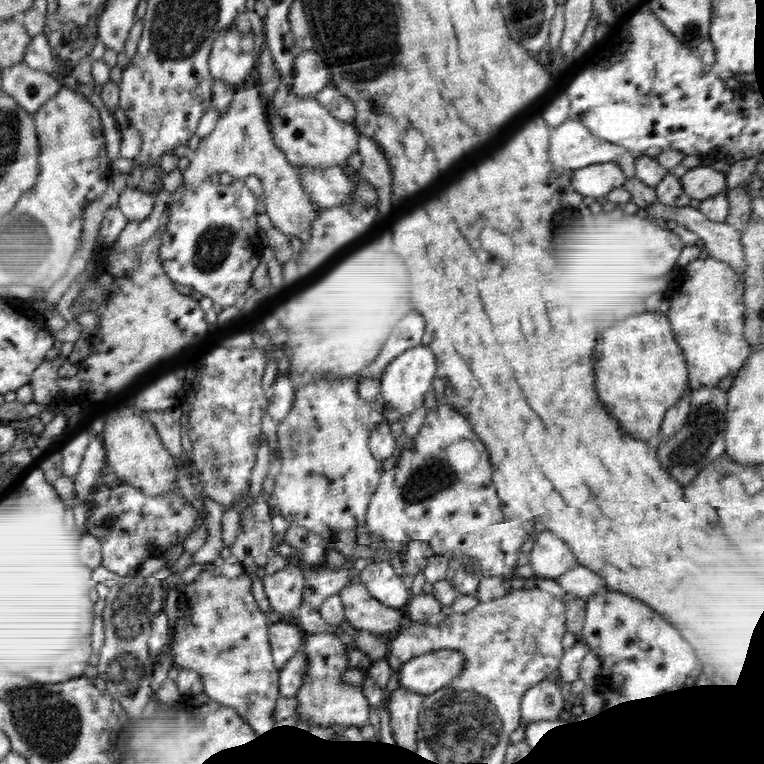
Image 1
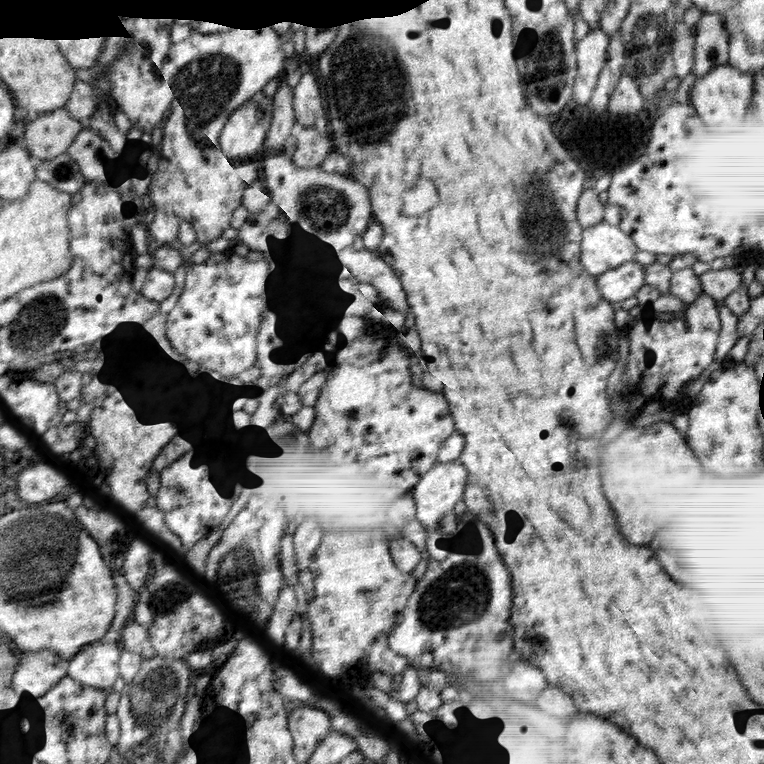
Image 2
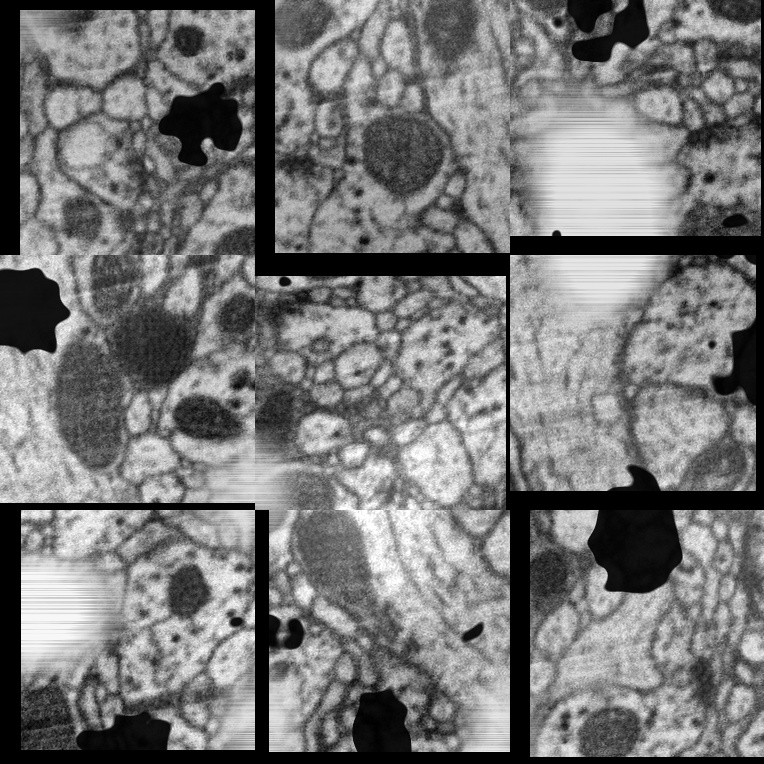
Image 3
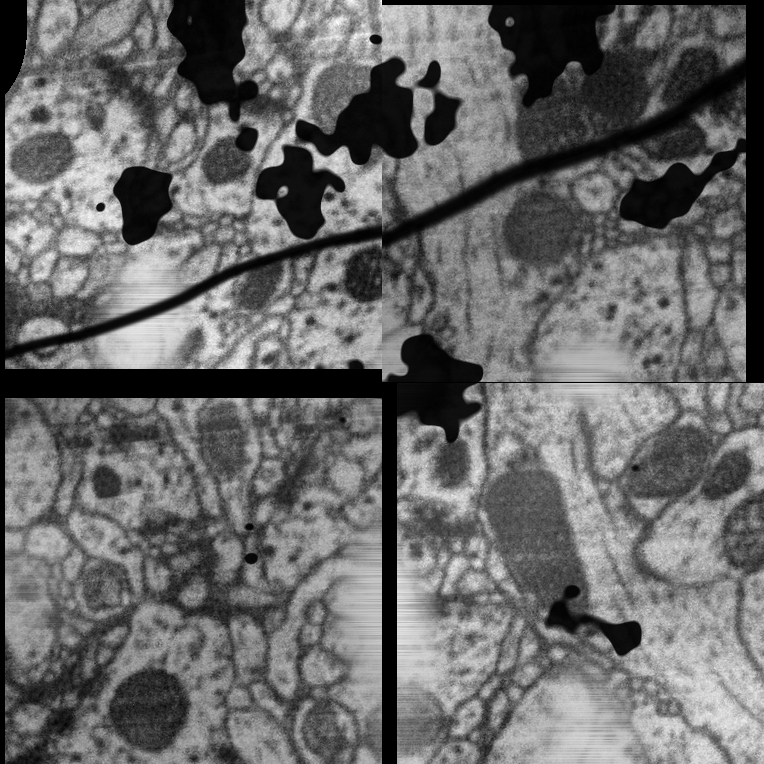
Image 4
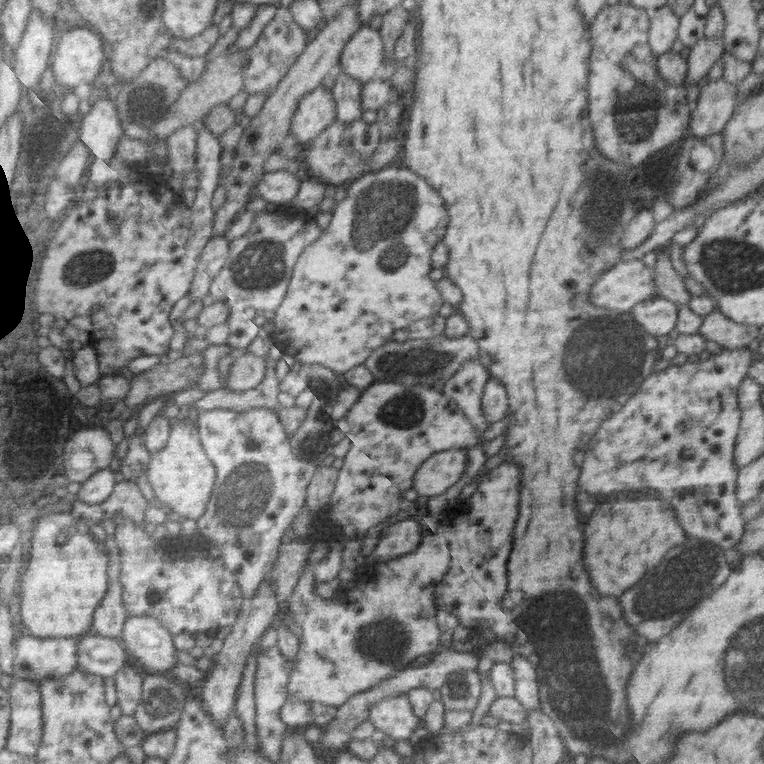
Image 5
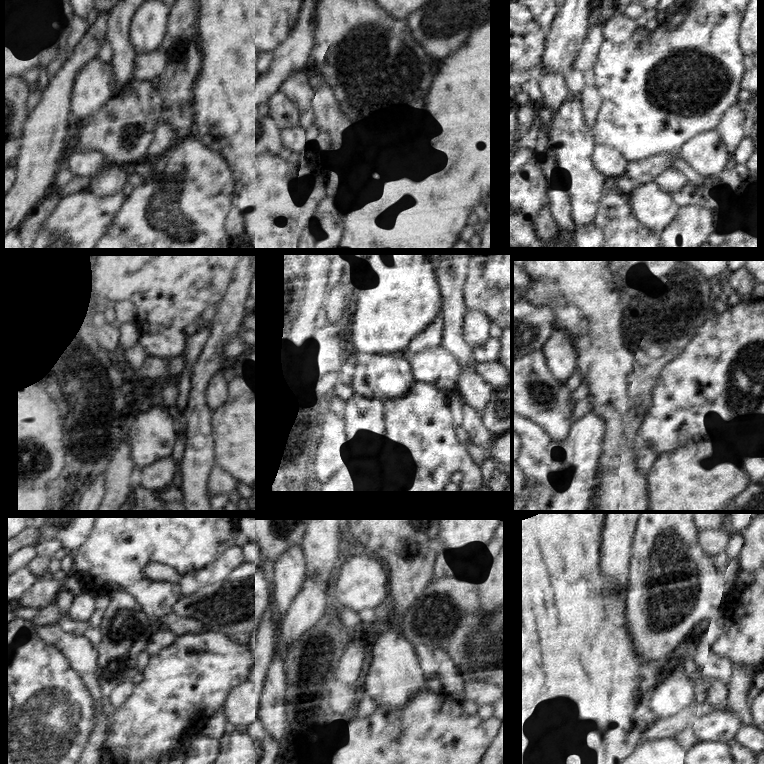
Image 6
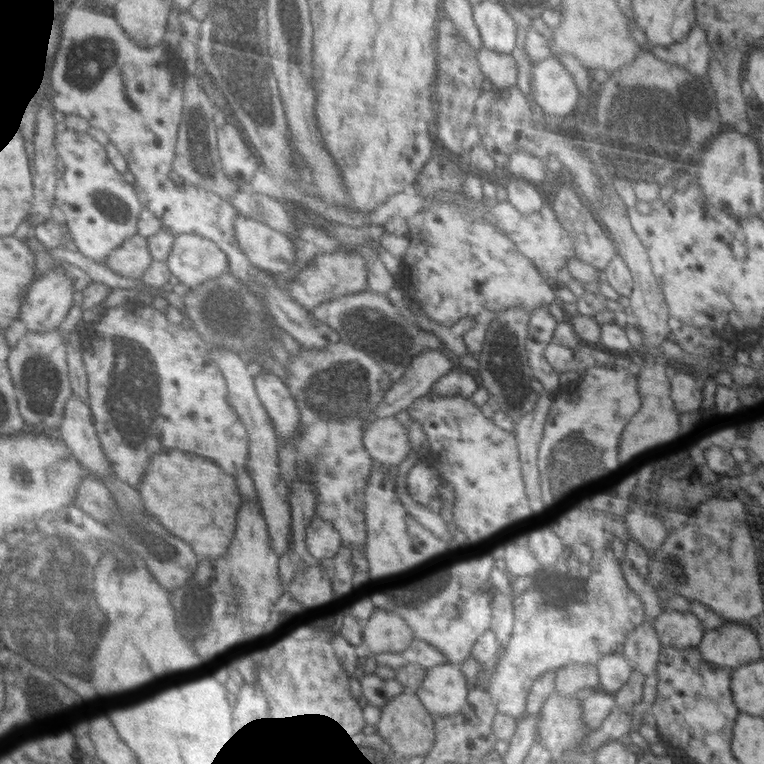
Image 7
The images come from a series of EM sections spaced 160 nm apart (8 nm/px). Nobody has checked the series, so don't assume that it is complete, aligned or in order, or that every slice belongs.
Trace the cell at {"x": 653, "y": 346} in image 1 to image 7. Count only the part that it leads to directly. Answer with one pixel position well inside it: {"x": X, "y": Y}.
{"x": 189, "y": 497}

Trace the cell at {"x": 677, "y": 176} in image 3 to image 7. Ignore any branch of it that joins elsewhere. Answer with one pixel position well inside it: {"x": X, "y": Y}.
{"x": 441, "y": 691}

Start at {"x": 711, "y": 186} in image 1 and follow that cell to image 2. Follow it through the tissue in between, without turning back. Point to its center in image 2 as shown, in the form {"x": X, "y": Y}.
{"x": 718, "y": 284}

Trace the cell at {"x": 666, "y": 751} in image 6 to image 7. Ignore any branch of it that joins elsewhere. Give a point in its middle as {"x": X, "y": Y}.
{"x": 267, "y": 250}

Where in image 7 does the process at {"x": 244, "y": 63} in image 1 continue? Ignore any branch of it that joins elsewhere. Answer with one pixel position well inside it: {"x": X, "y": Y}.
{"x": 553, "y": 89}

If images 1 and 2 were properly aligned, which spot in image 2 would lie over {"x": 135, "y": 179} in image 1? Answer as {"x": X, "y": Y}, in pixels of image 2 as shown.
{"x": 159, "y": 259}

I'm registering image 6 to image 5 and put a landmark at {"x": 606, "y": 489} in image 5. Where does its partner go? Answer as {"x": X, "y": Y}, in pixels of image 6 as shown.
{"x": 678, "y": 429}

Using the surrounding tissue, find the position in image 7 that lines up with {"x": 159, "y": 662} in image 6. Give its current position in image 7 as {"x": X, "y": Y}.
{"x": 468, "y": 403}

